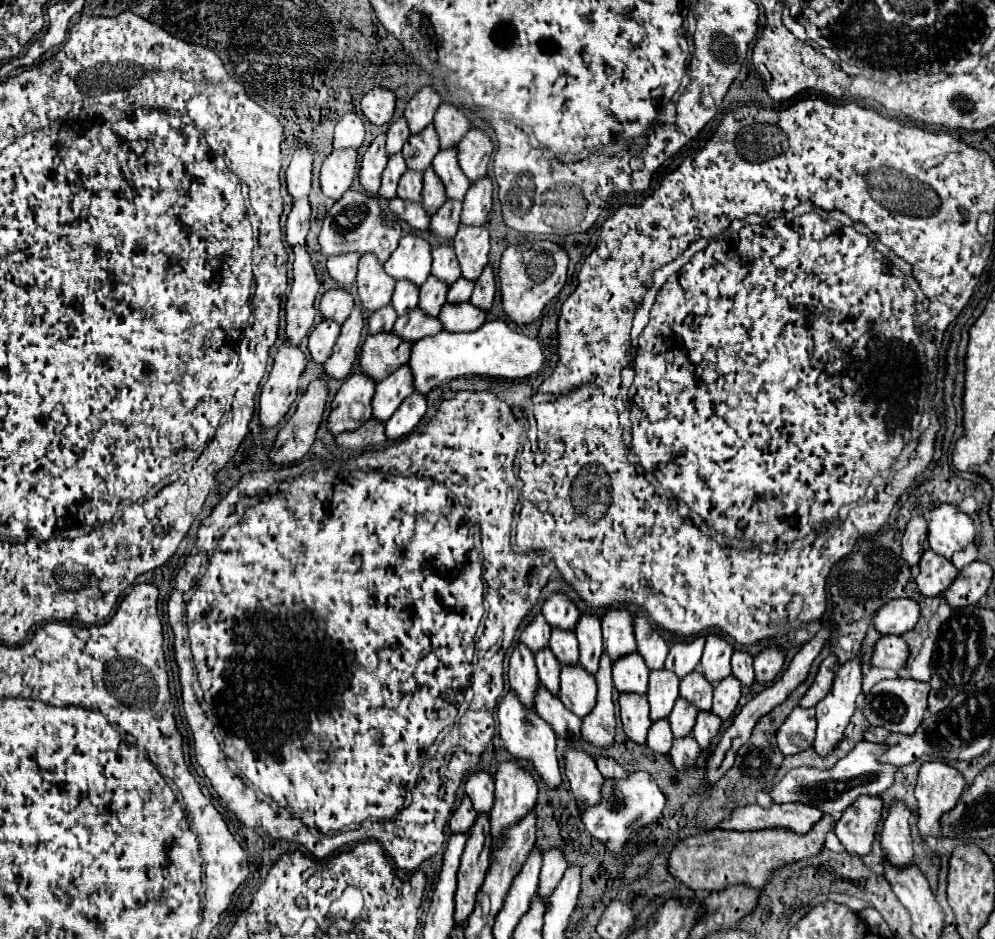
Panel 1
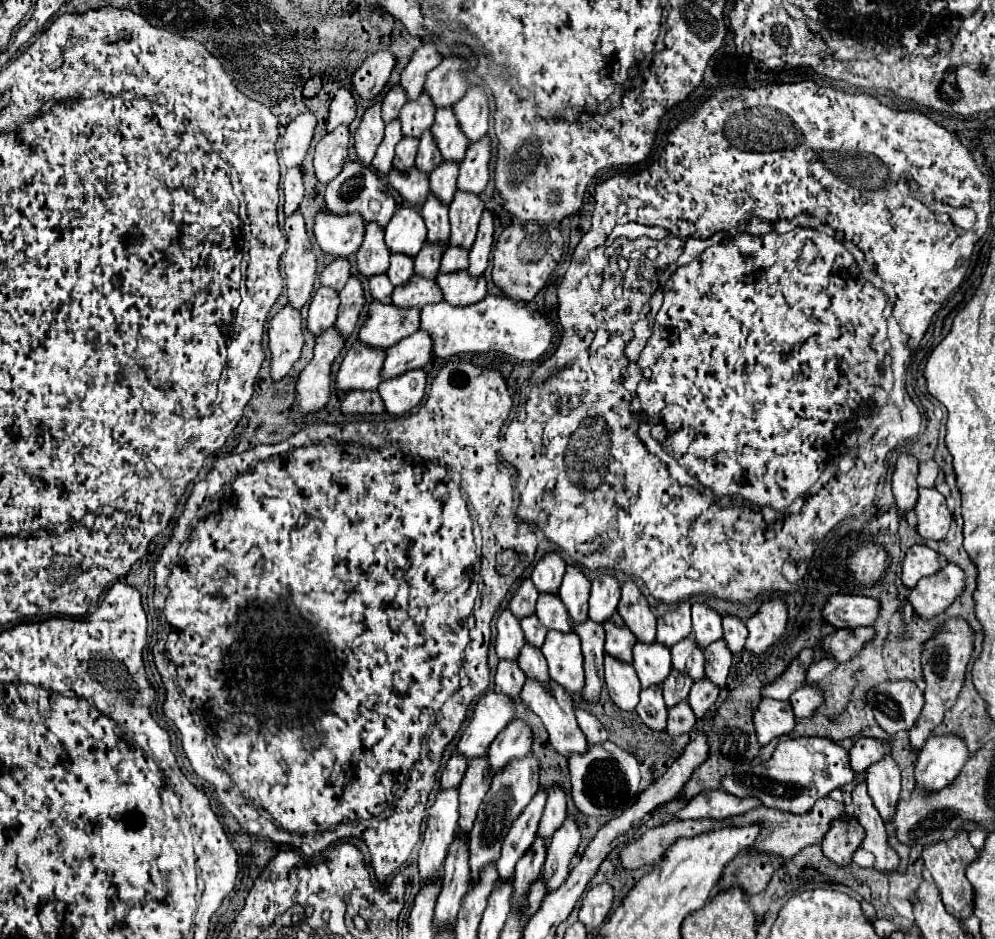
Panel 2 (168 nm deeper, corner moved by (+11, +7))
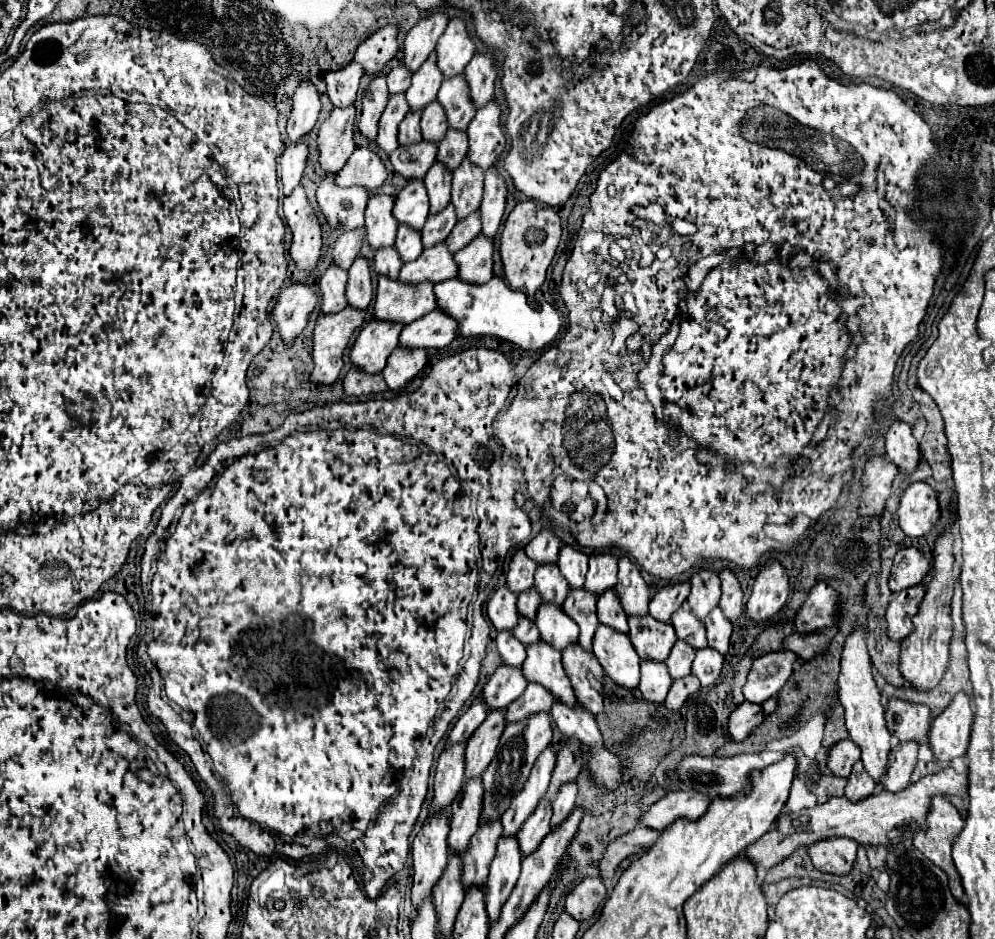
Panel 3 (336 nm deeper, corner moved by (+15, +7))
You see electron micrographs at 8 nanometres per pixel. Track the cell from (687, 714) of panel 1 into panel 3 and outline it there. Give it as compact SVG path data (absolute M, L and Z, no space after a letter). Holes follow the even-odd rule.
M677 640L675 646L671 648L669 658L665 660L669 666L669 674L671 678L685 678L685 674L691 672L691 664L693 664L693 654L695 648L689 646L685 640Z

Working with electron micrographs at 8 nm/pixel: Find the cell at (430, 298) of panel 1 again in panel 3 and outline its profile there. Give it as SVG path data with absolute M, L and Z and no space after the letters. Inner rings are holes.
M449 204L445 206L441 212L437 214L429 214L421 234L423 234L423 246L435 246L437 242L445 240L449 236L449 230L453 230L457 222L457 216L455 216L455 206Z

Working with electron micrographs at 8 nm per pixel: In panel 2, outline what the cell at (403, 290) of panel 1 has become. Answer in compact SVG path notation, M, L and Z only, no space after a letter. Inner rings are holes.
M391 256L391 266L387 270L387 276L393 286L403 286L413 276L413 258L405 256Z

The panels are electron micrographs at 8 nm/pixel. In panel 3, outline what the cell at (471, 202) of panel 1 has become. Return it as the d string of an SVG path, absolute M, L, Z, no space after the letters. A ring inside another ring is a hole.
M495 100L477 110L473 122L467 128L471 162L487 170L499 158L505 148L505 134L501 128L501 108Z

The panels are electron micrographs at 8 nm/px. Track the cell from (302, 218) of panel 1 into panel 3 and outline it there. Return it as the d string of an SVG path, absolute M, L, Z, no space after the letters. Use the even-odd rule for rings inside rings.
M297 142L285 148L285 152L279 156L281 164L281 180L283 180L283 194L287 196L299 182L307 164L309 146L307 142Z

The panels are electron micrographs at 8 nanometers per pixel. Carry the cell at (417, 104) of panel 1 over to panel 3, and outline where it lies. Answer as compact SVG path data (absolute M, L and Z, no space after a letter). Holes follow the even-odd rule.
M439 10L433 12L431 16L419 20L405 36L405 66L409 66L411 72L415 72L425 60L427 56L435 50L439 36L443 34L445 26L449 22L449 16Z

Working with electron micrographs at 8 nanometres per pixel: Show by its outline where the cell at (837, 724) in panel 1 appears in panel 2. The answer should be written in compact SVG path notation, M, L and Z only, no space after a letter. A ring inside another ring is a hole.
M803 686L801 690L797 690L791 698L795 716L797 718L811 718L817 712L817 708L825 702L823 694L825 692L817 686Z

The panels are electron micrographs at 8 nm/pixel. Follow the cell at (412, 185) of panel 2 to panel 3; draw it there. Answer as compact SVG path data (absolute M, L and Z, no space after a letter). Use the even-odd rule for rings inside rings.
M421 140L417 144L405 144L399 146L391 156L391 164L397 174L405 176L407 180L411 176L425 176L425 170L435 162L437 158L437 144L431 140Z

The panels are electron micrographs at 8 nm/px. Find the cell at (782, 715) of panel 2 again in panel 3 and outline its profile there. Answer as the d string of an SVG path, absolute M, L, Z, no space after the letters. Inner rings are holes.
M743 702L739 704L727 722L727 732L731 736L731 740L735 742L743 742L749 732L763 722L763 710L759 704L751 704L751 702Z

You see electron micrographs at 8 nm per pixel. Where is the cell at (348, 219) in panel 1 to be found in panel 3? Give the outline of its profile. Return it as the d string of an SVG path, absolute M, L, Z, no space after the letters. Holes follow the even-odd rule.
M357 146L343 170L337 174L339 186L365 186L369 192L383 186L387 178L387 168L377 152L373 152L369 146Z

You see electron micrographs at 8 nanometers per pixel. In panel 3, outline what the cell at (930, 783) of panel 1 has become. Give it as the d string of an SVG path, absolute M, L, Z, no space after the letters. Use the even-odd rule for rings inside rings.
M957 692L949 706L933 720L929 734L933 756L945 762L963 756L969 744L971 722L973 710L969 704L969 696L965 692Z

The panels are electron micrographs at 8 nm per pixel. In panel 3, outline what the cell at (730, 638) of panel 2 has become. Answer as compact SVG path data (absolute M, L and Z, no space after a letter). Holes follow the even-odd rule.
M723 568L719 572L719 578L721 578L721 588L723 588L719 606L723 608L723 614L731 622L735 622L737 618L743 616L743 588L741 588L741 584L739 584L733 570Z

